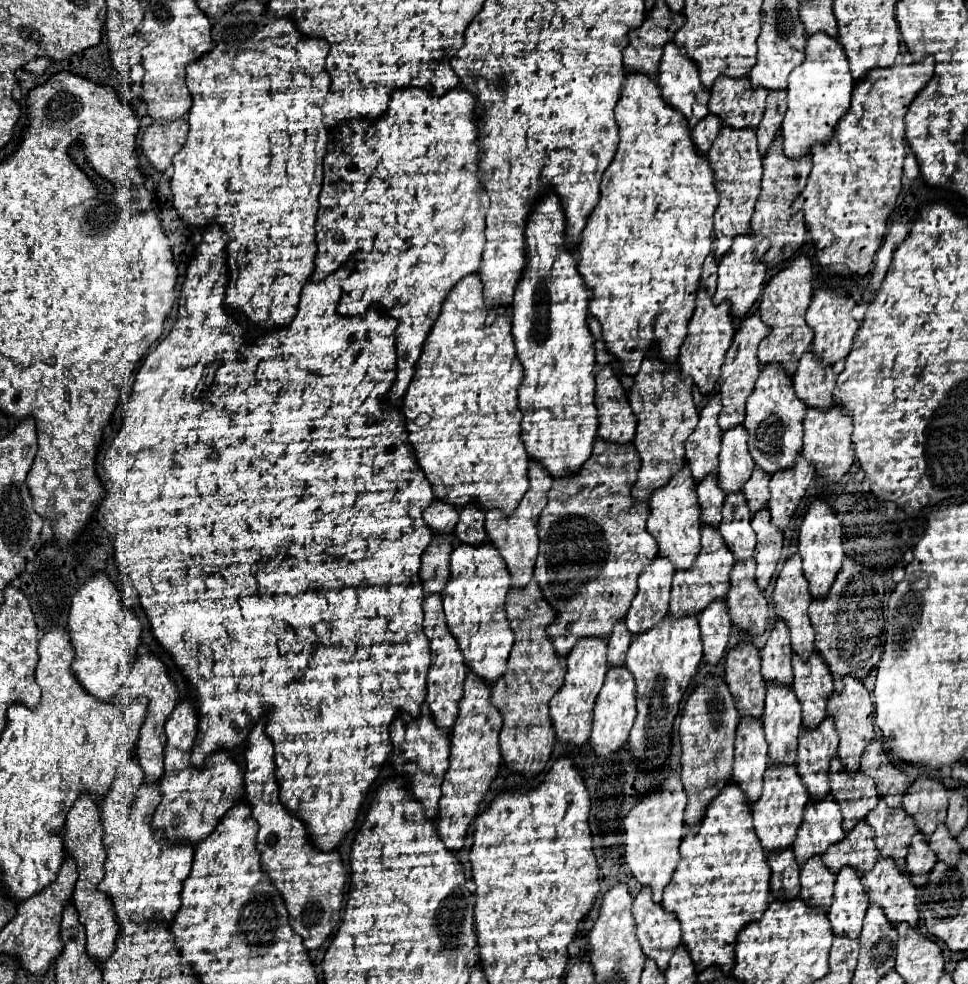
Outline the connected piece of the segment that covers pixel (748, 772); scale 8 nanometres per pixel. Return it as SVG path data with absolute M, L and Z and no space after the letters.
M742 717L736 731L732 781L744 791L748 803L756 803L762 795L762 779L768 767L766 753L768 743L764 739L762 721Z

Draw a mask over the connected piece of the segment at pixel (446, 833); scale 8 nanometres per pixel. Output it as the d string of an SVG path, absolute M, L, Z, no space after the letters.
M466 675L464 681L464 697L460 701L460 713L450 737L450 767L446 771L442 783L442 799L438 813L438 837L450 851L460 851L464 847L464 839L470 823L478 815L478 807L484 801L490 783L498 775L500 767L500 747L498 735L502 729L502 719L498 709L490 703L490 687L474 675Z

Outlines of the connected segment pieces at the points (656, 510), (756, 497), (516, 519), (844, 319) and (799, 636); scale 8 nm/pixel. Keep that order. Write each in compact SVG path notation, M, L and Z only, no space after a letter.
M688 465L682 467L680 475L670 479L666 487L654 491L646 529L658 543L658 555L670 559L676 571L688 571L690 567L694 567L700 551L700 505L696 497L696 483L690 475Z
M754 469L754 475L748 479L746 487L744 487L744 497L746 497L746 503L750 507L750 517L768 505L768 499L770 499L770 491L768 491L768 475L762 471L762 469Z
M530 461L530 489L524 495L524 499L520 501L514 515L504 519L504 515L500 511L488 511L486 513L484 527L486 527L488 539L500 551L500 555L502 555L506 567L508 567L508 573L512 577L510 585L514 589L524 589L532 579L534 563L536 563L536 557L538 557L538 543L540 543L540 539L538 539L538 519L540 519L542 509L548 503L550 487L552 487L552 477L548 477L548 473L542 471L540 463Z
M818 289L812 297L812 305L806 311L806 323L814 329L814 343L812 343L812 351L814 357L820 359L820 363L824 367L832 367L834 363L842 361L844 357L848 357L850 349L852 349L852 337L858 329L858 321L852 317L852 309L854 309L854 299L844 293L842 289Z
M794 555L792 559L788 559L776 579L776 587L774 587L774 611L776 611L776 619L784 621L790 629L790 645L792 651L796 655L802 657L802 661L806 661L812 653L812 643L814 643L814 629L808 617L808 605L810 605L812 597L808 591L808 583L802 575L802 559L800 555Z

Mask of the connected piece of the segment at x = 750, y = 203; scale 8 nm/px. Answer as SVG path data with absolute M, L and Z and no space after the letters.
M722 127L708 157L714 171L714 185L720 193L720 205L714 215L714 259L720 261L720 257L732 247L736 235L750 233L750 219L754 215L754 203L760 195L762 177L762 157L756 147L756 133L730 131L730 127Z

